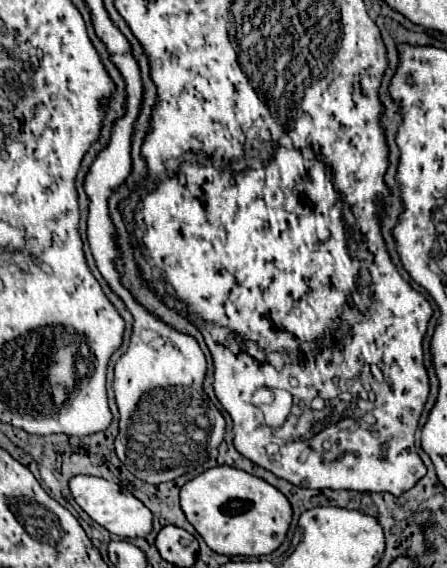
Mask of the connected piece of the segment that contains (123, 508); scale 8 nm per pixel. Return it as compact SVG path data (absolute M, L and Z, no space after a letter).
M73 476L69 480L69 490L75 502L111 534L117 534L121 538L137 538L147 536L151 532L151 512L133 494L123 492L117 484L97 476Z

